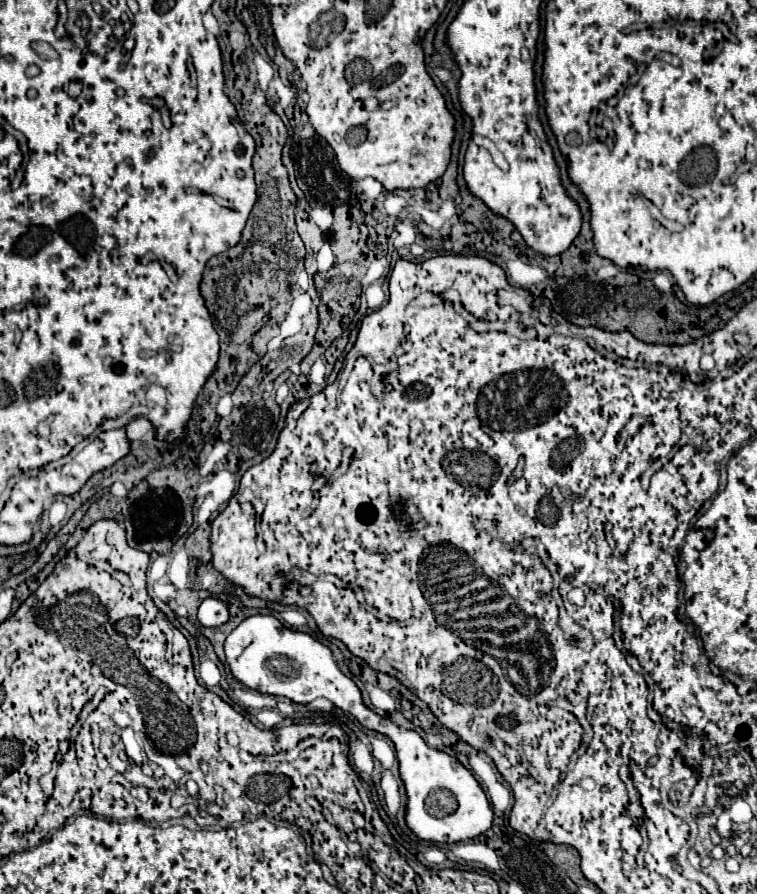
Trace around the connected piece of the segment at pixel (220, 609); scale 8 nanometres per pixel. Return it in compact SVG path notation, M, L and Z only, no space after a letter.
M208 597L198 608L197 620L204 627L218 627L228 623L230 619L230 605L226 601Z

